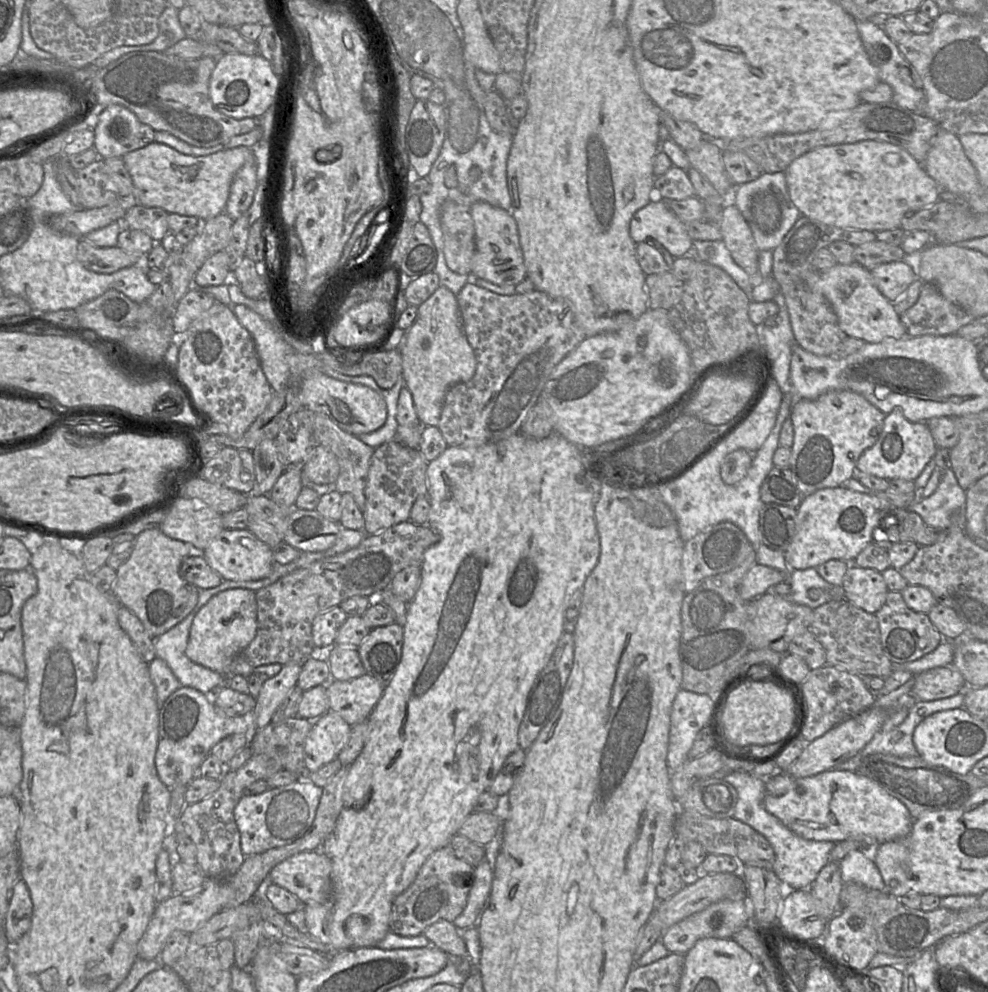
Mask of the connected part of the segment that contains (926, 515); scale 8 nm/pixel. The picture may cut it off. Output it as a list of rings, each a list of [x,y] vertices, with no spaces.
[[[937,447],[934,461],[942,475],[937,489],[930,496],[919,498],[909,510],[919,514],[927,526],[947,530],[951,515],[965,505],[965,496],[951,468],[950,449]]]

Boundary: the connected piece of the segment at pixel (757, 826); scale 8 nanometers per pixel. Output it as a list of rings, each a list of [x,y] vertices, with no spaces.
[[[731,772],[724,780],[734,786],[738,794],[733,817],[761,833],[771,844],[775,852],[772,870],[787,889],[807,889],[819,872],[830,861],[830,851],[837,842],[804,839],[787,828],[777,817],[769,813],[764,806],[765,783],[767,777],[755,776],[749,772]]]

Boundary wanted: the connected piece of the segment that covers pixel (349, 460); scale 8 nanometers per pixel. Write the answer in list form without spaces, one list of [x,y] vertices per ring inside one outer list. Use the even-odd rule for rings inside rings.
[[[317,412],[312,416],[312,430],[317,443],[325,446],[325,448],[329,448],[337,457],[340,472],[337,481],[335,482],[335,490],[341,494],[351,494],[357,506],[364,511],[365,487],[370,460],[375,448],[365,444],[357,436],[344,431],[328,416],[320,412]]]

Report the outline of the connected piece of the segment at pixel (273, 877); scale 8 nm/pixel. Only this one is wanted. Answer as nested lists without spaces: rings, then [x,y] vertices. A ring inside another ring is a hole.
[[[321,849],[304,851],[273,867],[268,882],[287,889],[302,905],[323,903],[331,895],[331,871],[331,860]]]

